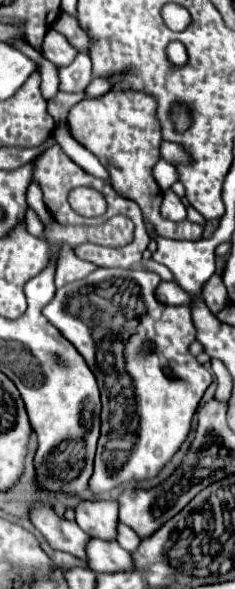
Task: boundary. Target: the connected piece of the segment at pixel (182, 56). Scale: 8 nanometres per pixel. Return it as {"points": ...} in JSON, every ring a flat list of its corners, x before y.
{"points":[[172,41,168,45,168,59,174,63,174,65,184,65,186,63,186,49,182,43,178,41]]}

